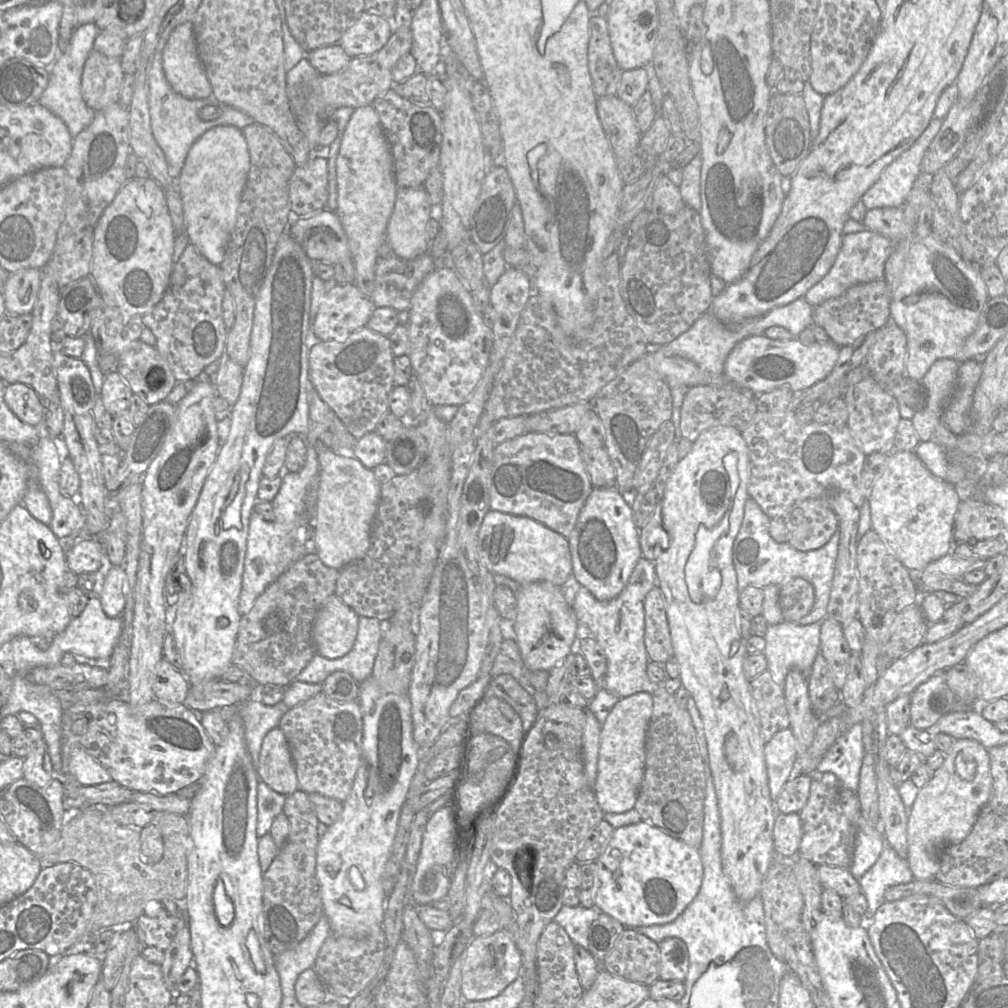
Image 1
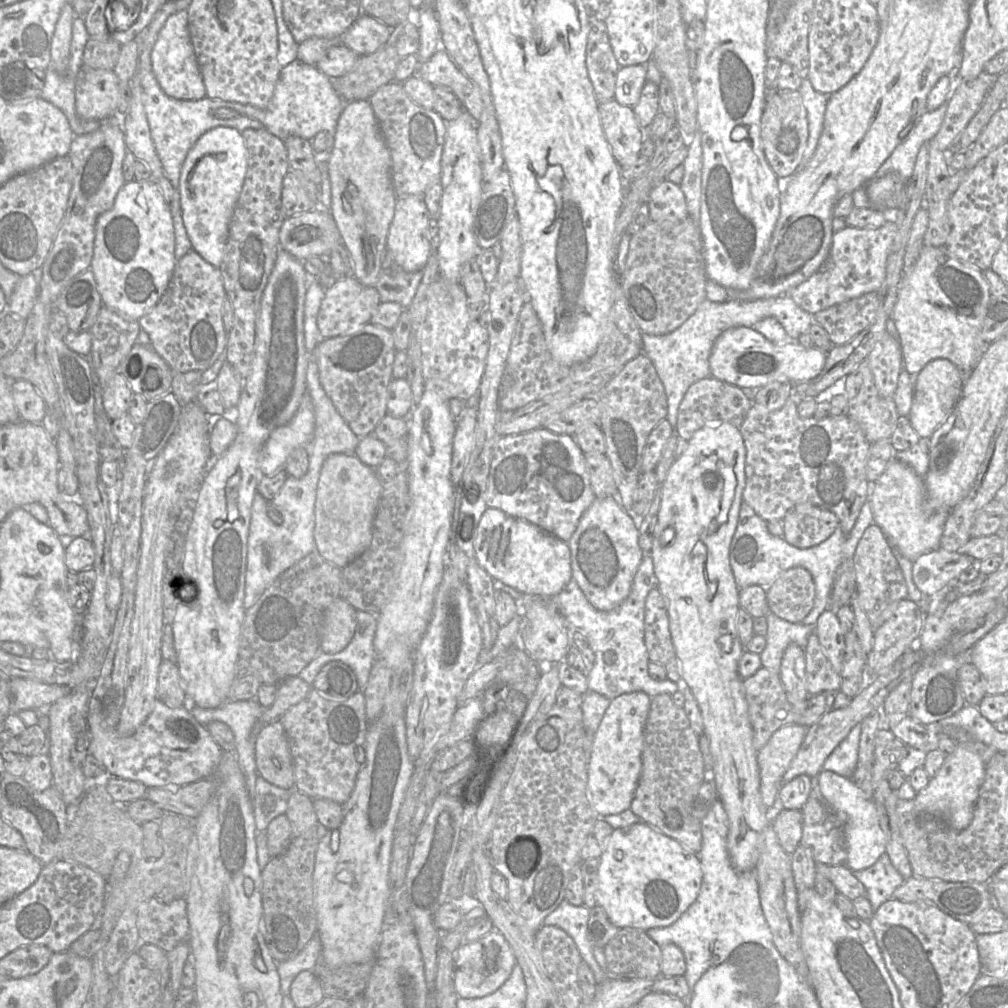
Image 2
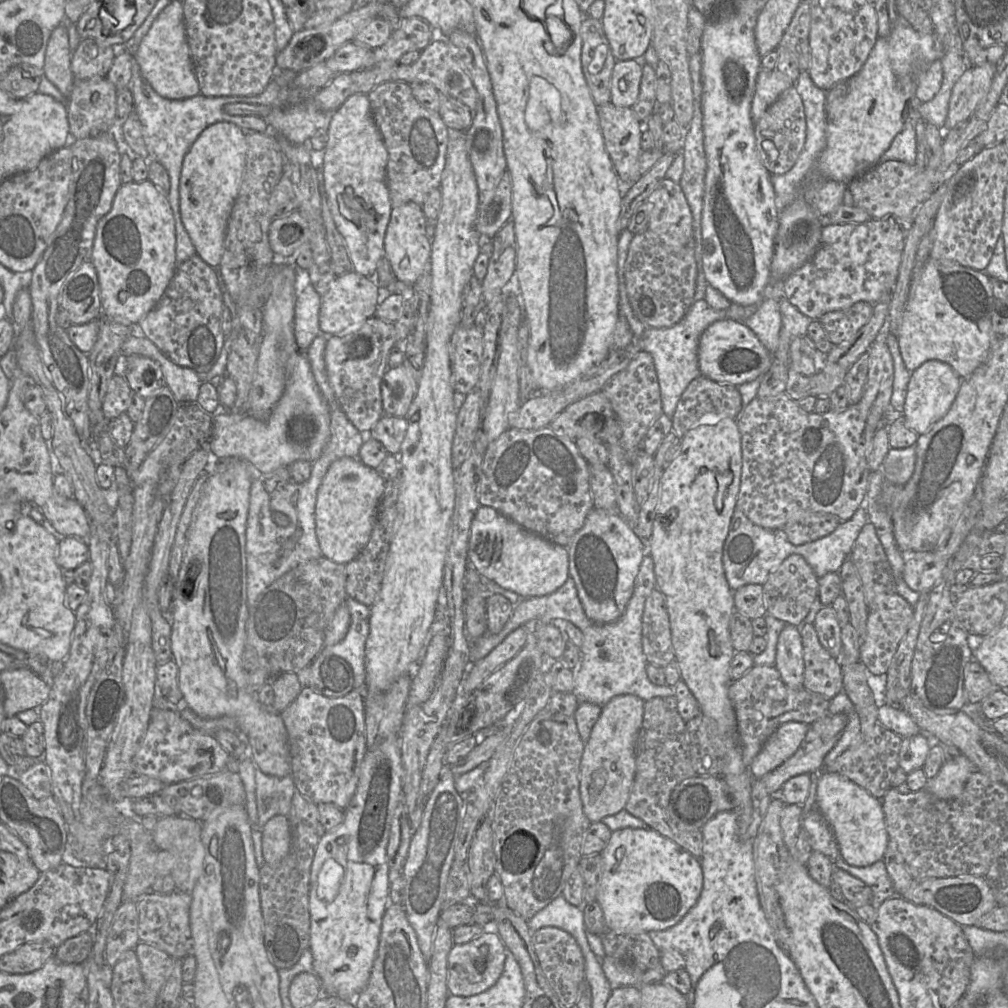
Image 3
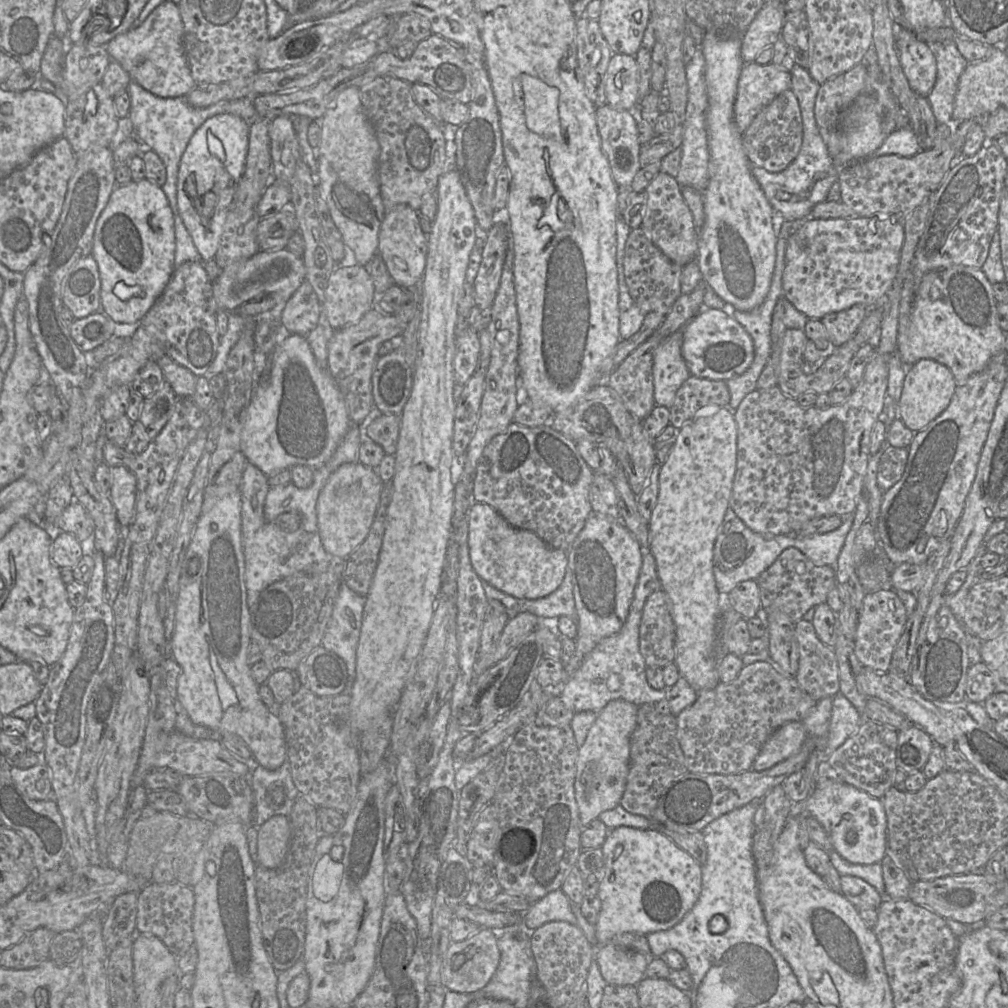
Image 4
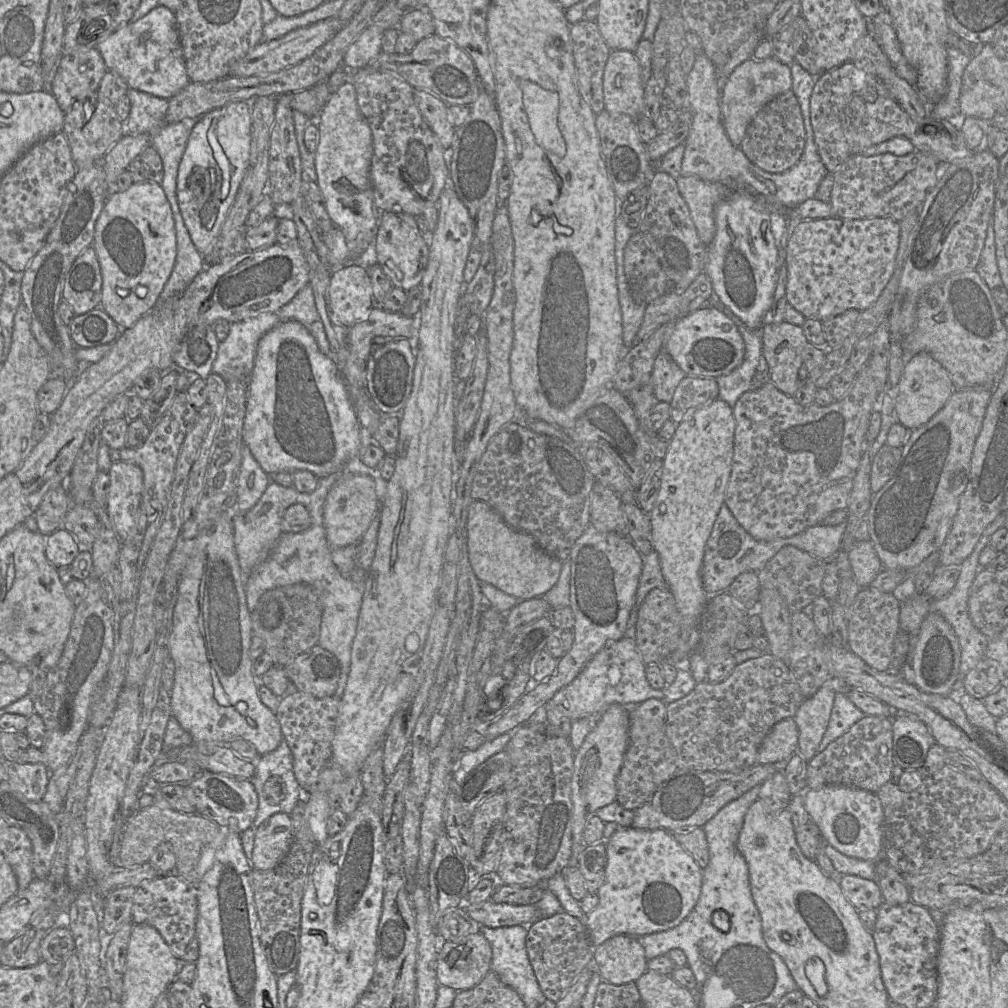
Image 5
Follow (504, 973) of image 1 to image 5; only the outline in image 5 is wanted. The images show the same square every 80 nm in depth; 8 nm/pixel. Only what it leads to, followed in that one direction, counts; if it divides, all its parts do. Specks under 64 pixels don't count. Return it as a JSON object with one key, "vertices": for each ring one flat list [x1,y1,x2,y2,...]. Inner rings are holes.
{"vertices":[[472,922,471,933,453,941,444,941,438,952,437,979,440,985,456,991,467,990,478,985,491,970,492,948,479,931,479,924]]}

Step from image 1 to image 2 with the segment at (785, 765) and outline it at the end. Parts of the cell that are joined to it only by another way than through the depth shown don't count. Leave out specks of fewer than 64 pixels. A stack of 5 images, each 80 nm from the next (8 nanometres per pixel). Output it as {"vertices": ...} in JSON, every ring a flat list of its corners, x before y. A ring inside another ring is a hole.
{"vertices":[[799,724,782,726,758,751,760,792,767,808,775,804,783,784,783,776,798,753,806,731,807,727]]}

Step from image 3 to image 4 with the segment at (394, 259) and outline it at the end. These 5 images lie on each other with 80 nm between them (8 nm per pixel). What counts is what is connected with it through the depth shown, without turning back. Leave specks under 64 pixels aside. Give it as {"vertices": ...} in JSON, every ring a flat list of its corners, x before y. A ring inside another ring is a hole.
{"vertices":[[399,205,385,214,379,233,378,254,385,261,395,285,405,290,419,286,426,267,428,235,421,228,419,215,419,211]]}

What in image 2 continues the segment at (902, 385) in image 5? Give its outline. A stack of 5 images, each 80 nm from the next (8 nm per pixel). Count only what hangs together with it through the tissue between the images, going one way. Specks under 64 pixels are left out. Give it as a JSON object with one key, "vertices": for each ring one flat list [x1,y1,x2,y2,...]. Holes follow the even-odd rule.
{"vertices":[[934,359,914,376,913,402,909,420,915,432,922,439,929,439,934,431,942,425,957,401,964,384,962,372,948,359]]}

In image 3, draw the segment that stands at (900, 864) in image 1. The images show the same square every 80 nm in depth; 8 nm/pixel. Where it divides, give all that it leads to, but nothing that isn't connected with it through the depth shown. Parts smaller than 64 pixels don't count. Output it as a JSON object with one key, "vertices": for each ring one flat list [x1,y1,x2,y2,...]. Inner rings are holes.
{"vertices":[[841,857,833,863,835,868,848,872,871,888,873,893,871,905,875,909,878,909,886,899,896,895,892,880,887,873,883,860,879,860,865,867,851,866]]}

